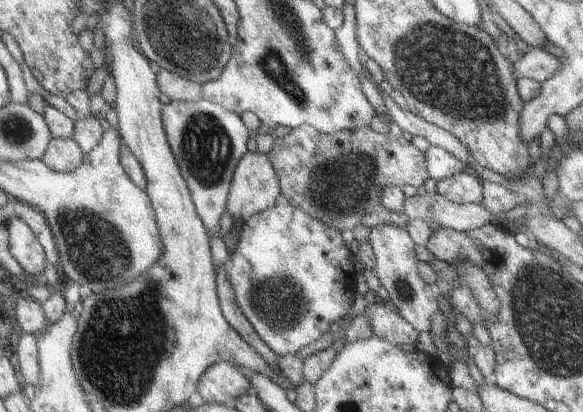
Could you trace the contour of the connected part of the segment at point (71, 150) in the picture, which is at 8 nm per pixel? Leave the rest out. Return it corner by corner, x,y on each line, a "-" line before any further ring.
52,139
40,158
50,169
66,173
75,170
83,160
84,152
71,139

